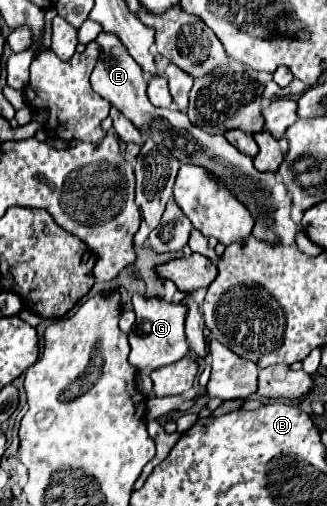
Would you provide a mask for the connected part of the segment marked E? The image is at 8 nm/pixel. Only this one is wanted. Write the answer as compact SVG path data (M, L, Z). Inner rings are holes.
M102 32L96 42L100 44L102 54L100 64L96 64L90 76L92 88L110 100L112 106L120 108L120 112L124 112L124 116L128 116L128 120L132 120L146 138L152 138L156 144L164 144L182 164L200 164L216 174L216 180L230 188L250 208L252 216L256 218L252 230L254 236L260 236L260 240L280 240L282 244L294 244L298 226L290 220L290 198L282 180L274 172L258 172L252 166L252 158L234 148L222 134L204 132L202 128L194 126L182 112L156 108L146 94L148 82L144 80L140 66L128 56L124 44L120 44L120 40L116 40L116 36L110 32Z

